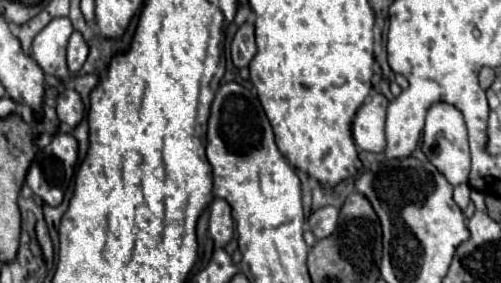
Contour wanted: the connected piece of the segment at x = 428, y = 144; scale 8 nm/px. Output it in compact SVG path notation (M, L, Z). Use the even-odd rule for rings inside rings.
M437 101L437 105L429 107L425 129L423 129L423 153L427 159L447 177L451 185L467 183L471 171L471 157L469 157L469 143L467 143L467 129L461 117L461 111L455 105L445 105Z

